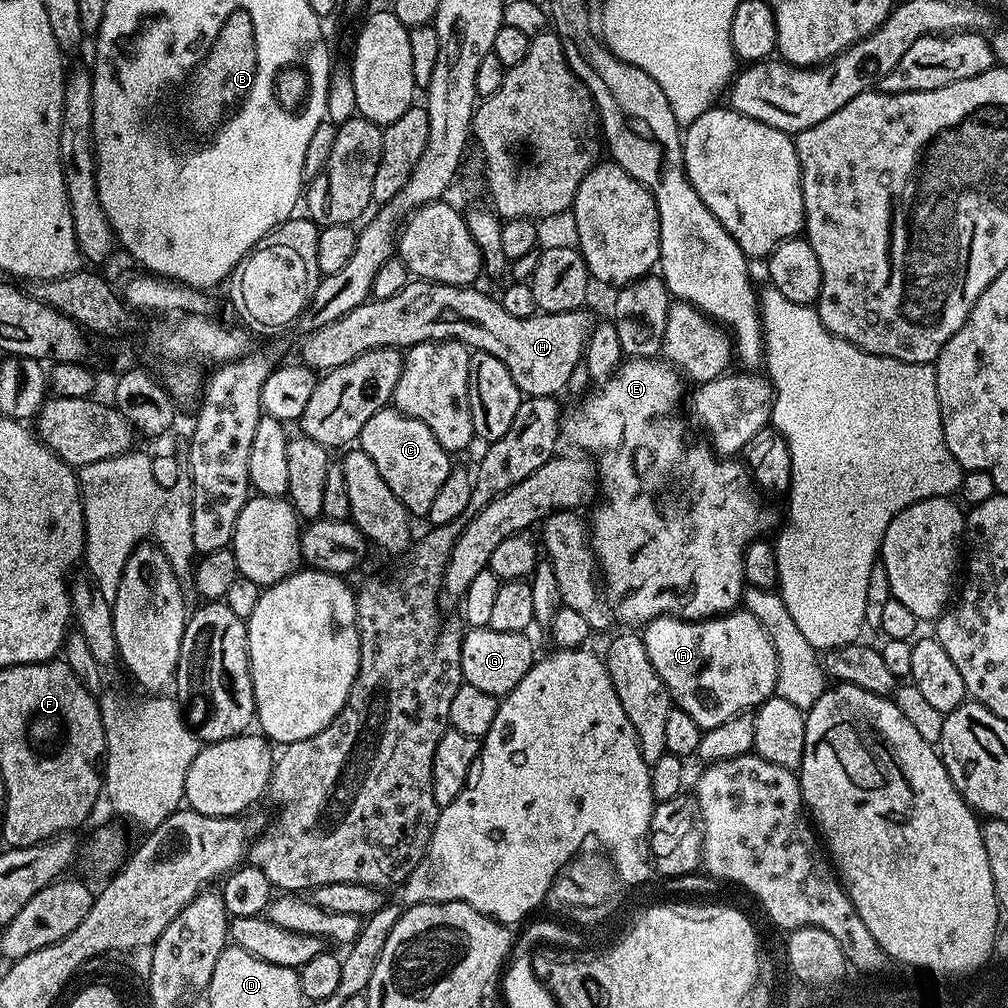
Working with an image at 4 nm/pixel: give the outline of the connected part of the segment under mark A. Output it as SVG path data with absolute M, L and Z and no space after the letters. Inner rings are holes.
M733 610L711 618L679 620L676 616L679 615L665 614L651 621L642 632L644 644L661 682L674 697L675 703L683 708L701 710L707 729L726 722L740 712L755 709L775 693L779 658L770 636L754 614L745 610Z

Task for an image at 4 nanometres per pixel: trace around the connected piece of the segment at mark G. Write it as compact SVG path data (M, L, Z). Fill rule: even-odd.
M485 626L468 628L465 633L464 641L460 644L460 672L464 675L463 679L497 698L503 698L508 695L510 690L514 690L514 686L518 686L518 682L522 682L522 678L526 678L526 674L538 659L538 651L536 652L535 646L532 645L532 640L528 637L530 635L527 631L503 633Z

